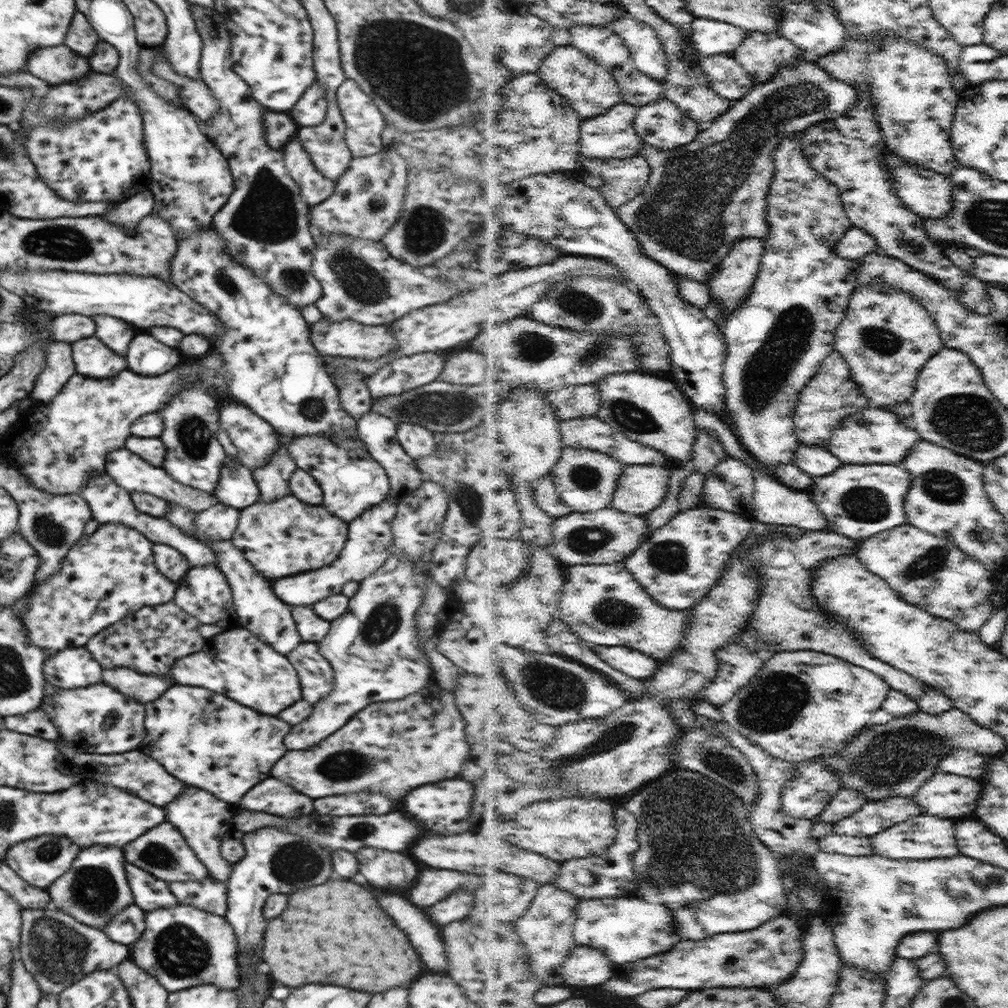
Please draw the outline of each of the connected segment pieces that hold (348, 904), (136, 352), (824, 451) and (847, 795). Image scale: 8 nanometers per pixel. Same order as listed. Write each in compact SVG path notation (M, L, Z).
M328 880L320 886L292 892L288 896L288 908L278 918L268 922L262 960L270 966L270 976L274 980L292 988L308 982L332 982L352 990L380 992L412 982L422 970L422 962L410 940L380 908L376 896L360 884L348 880Z
M138 334L130 341L125 359L128 371L156 377L178 367L180 351L156 342L151 334Z
M805 442L800 445L794 462L813 477L828 476L845 465L843 459L838 458L828 446Z
M843 788L835 796L835 800L831 802L831 805L820 815L820 820L836 825L845 818L850 818L853 814L856 814L869 801L869 796L860 794L860 790Z

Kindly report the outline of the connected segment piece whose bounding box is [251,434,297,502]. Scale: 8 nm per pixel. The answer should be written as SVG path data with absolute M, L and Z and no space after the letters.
M280 435L276 454L262 466L251 469L253 479L260 491L259 500L268 502L290 495L289 480L297 469L296 463L288 452L288 445L293 438L288 435Z

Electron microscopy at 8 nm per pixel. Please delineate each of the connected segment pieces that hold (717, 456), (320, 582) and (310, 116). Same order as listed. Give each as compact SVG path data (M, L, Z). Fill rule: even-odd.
M699 429L699 437L695 444L695 457L693 458L694 466L701 470L705 476L715 472L719 464L729 458L724 444L709 434L704 429Z
M384 500L372 509L366 510L364 514L360 514L360 517L351 520L348 525L348 536L345 545L334 562L318 570L301 572L291 577L280 578L280 580L275 579L274 584L271 584L271 587L274 588L274 594L287 605L315 605L316 602L320 602L326 597L340 593L346 582L355 580L359 583L363 581L392 556L391 522L396 517L396 512L399 512L398 506Z
M315 80L286 114L290 114L299 127L318 126L324 122L327 110L325 90L319 80Z

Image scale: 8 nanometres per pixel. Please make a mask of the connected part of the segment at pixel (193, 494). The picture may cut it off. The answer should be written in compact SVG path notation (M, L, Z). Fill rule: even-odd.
M117 448L116 450L113 450L107 456L106 464L106 473L126 492L146 492L158 498L162 498L167 502L179 504L184 507L184 509L188 508L192 513L200 513L204 510L208 510L208 508L219 502L215 493L207 493L203 490L180 484L180 482L174 480L162 466L152 466L149 462L140 458L137 454L130 452L127 448Z

